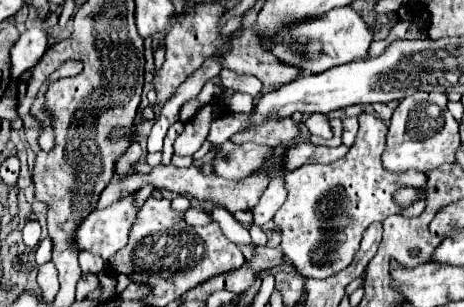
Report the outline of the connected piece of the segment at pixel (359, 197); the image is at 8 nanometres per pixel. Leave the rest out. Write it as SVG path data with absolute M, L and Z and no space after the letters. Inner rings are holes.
M362 113L358 121L360 129L356 141L342 159L336 159L328 165L310 163L300 167L298 171L292 171L290 175L284 175L288 197L276 211L274 225L282 229L282 253L294 263L294 267L298 267L298 271L302 271L304 277L326 279L340 273L352 263L360 247L362 233L370 223L384 221L394 213L416 217L426 207L426 175L422 175L420 171L392 173L382 165L382 153L386 149L388 133L386 123L370 113ZM364 143L374 143L374 155ZM400 187L420 189L422 195L412 205L400 207L394 201L394 193ZM328 195L334 195L334 203L320 205L322 201L328 201Z

